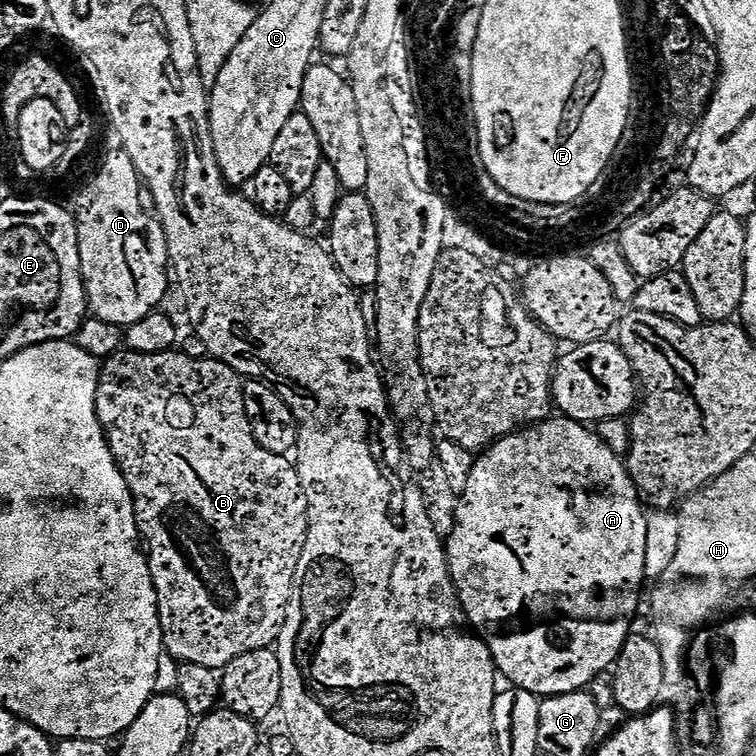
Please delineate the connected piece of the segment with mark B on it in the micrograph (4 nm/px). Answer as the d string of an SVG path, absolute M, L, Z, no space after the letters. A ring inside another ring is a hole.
M128 350L125 356L113 355L107 361L109 364L103 365L100 373L96 413L100 416L100 424L112 447L112 453L116 455L120 473L126 478L128 489L135 499L143 539L180 540L176 548L161 550L160 565L157 563L154 568L156 593L160 603L160 625L164 628L164 651L169 657L172 655L176 662L224 670L227 664L234 663L240 655L251 657L261 650L271 649L279 637L283 623L286 622L287 608L298 592L298 573L302 568L308 537L308 496L296 473L295 463L288 456L279 456L266 450L258 442L246 414L245 381L241 376L222 360L199 360L196 356L187 356L180 351L142 353Z

